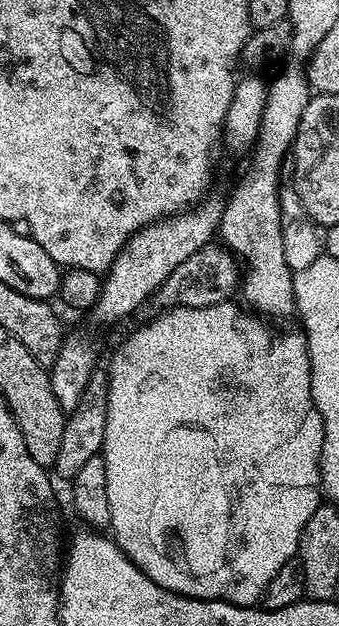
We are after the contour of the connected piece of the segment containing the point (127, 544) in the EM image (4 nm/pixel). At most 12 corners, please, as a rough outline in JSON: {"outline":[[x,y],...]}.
{"outline":[[228,300],[109,362],[108,529],[256,607],[323,491],[309,342]]}

